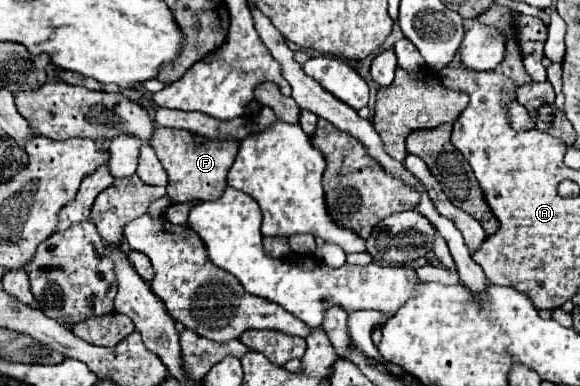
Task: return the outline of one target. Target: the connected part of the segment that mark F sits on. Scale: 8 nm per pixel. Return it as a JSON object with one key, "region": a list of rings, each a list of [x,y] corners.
{"region":[[[156,123],[156,131],[150,139],[150,145],[156,149],[156,155],[170,175],[166,195],[174,203],[182,201],[214,201],[220,199],[226,189],[226,175],[236,159],[240,149],[238,139],[208,139],[184,129],[168,129]]]}

